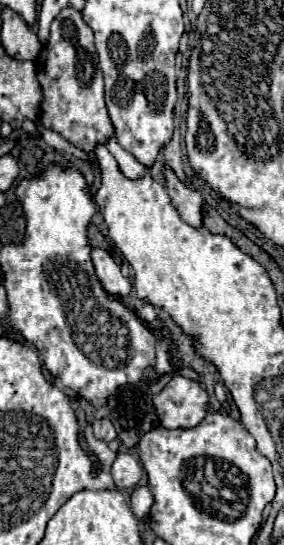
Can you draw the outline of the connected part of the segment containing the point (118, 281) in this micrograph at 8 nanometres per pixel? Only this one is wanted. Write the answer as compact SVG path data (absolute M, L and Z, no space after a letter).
M94 249L92 251L92 261L94 261L94 267L96 267L96 275L102 283L102 287L110 293L110 295L116 295L116 297L124 297L132 291L132 283L130 279L126 279L122 273L120 273L120 267L116 265L116 261L110 257L108 251L104 249Z

